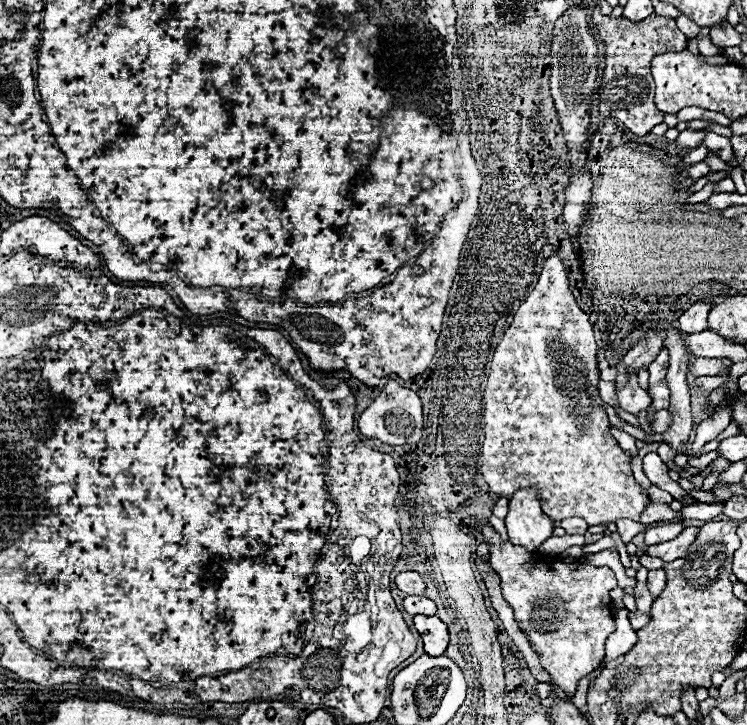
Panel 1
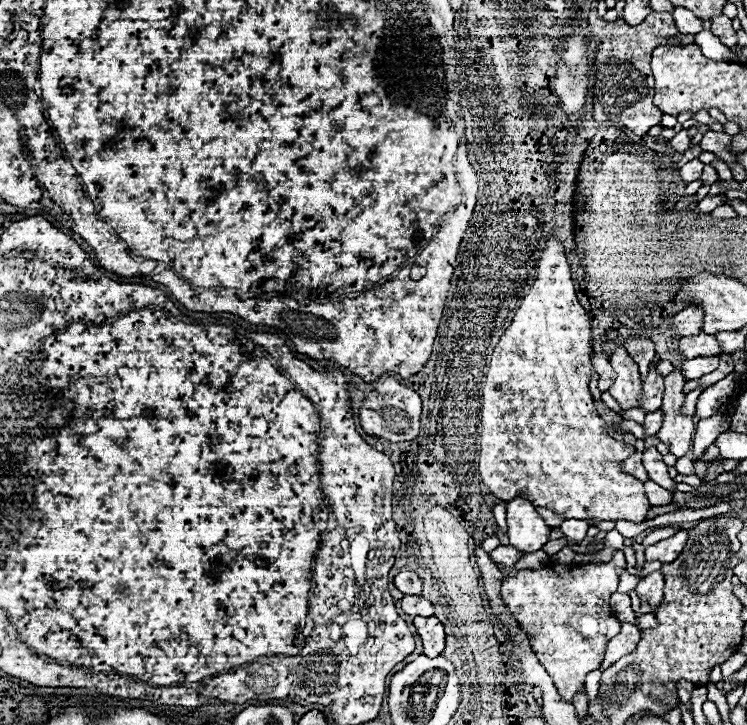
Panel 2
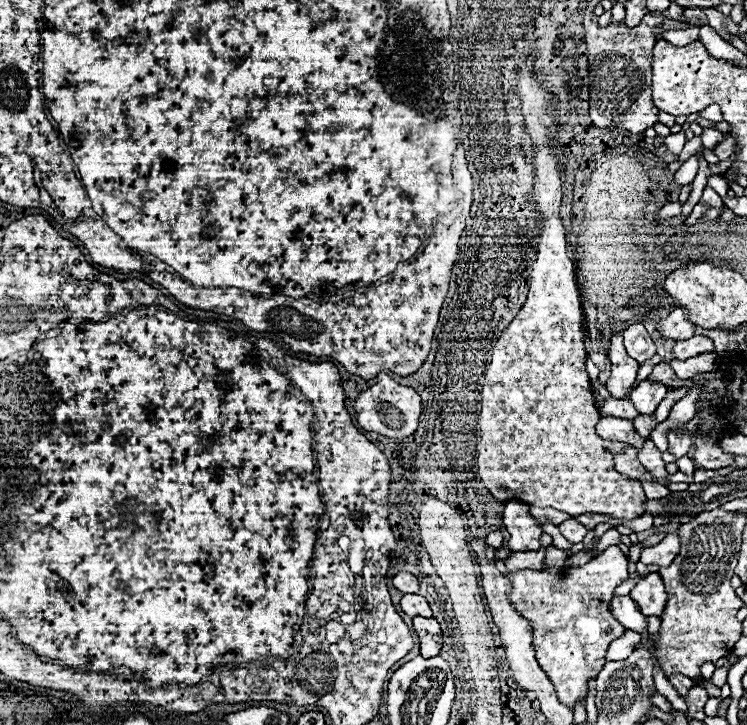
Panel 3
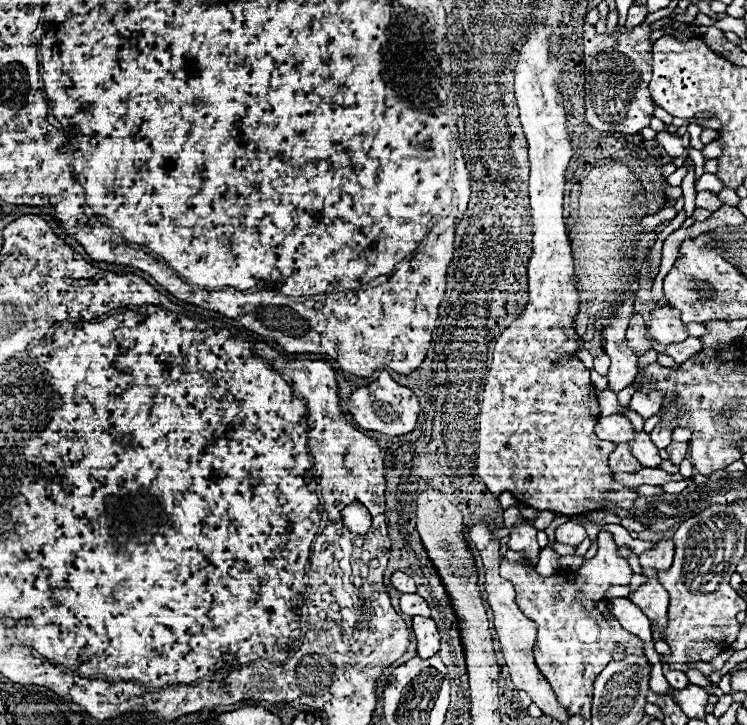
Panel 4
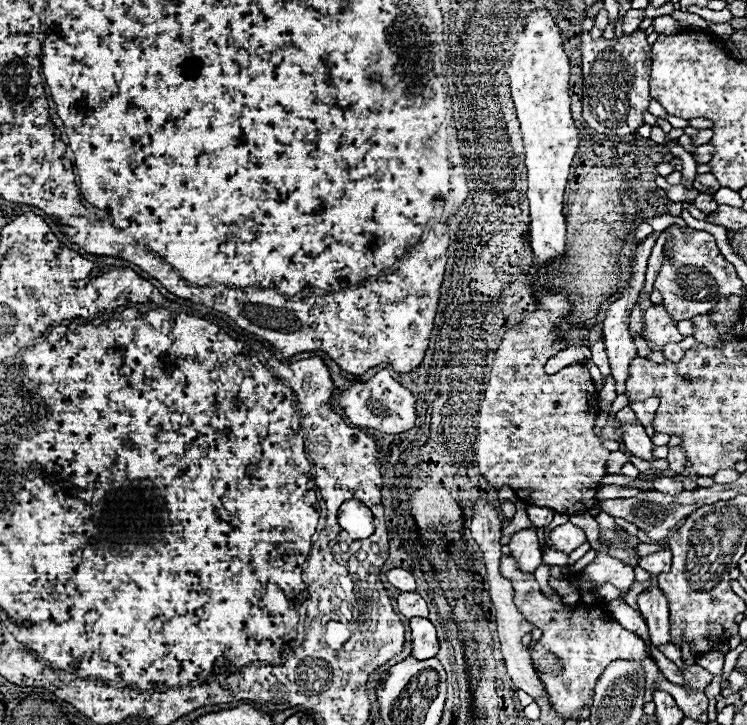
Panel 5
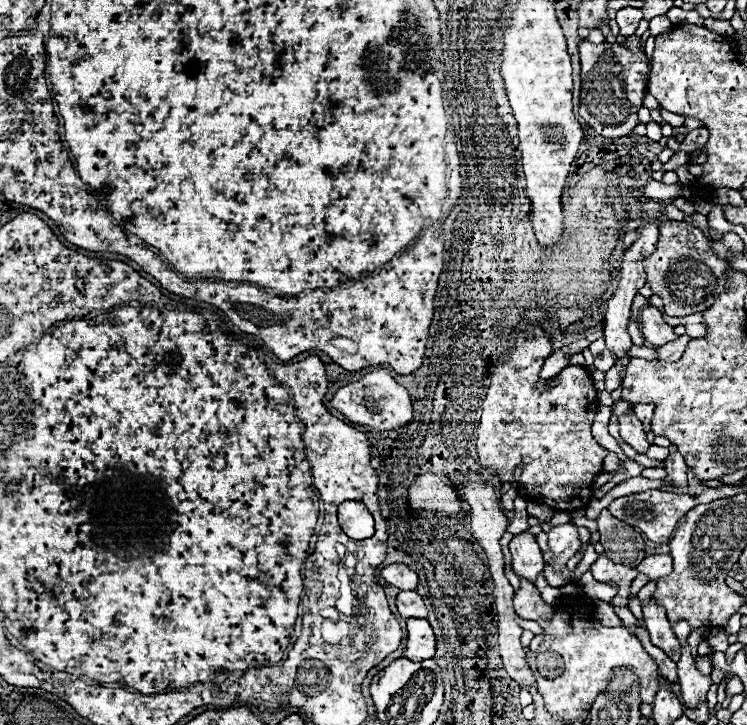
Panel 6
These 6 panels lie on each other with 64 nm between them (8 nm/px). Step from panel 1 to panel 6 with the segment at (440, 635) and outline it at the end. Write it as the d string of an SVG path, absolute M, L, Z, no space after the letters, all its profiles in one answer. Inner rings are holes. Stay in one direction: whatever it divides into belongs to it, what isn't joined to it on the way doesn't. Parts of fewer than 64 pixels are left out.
M408 618L406 628L408 628L408 646L406 646L404 656L416 662L434 658L436 638L434 638L434 630L428 624L428 620L426 618Z

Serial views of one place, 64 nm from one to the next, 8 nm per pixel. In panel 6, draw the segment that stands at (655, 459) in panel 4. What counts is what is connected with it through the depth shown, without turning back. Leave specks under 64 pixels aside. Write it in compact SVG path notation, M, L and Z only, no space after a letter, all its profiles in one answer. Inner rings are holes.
M628 412L620 418L620 436L626 444L630 444L638 454L646 454L650 448L650 442L646 440L646 430L642 428L640 420L634 416L634 412Z

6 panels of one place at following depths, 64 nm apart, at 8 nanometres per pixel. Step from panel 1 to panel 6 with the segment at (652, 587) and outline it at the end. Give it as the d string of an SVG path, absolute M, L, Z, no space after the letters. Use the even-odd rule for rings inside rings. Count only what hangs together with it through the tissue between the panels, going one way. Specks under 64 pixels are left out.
M650 598L648 602L644 602L642 604L642 614L644 614L646 630L650 632L650 638L652 638L654 646L662 648L666 654L680 648L680 642L674 636L674 632L670 628L670 622L666 618L666 610L658 600Z

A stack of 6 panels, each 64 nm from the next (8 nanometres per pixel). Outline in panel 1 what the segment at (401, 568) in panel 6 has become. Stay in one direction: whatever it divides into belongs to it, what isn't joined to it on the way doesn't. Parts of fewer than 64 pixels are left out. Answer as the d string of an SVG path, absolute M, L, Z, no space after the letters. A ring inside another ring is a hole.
M400 572L396 576L396 586L406 594L412 594L412 592L422 594L426 588L426 584L418 572Z

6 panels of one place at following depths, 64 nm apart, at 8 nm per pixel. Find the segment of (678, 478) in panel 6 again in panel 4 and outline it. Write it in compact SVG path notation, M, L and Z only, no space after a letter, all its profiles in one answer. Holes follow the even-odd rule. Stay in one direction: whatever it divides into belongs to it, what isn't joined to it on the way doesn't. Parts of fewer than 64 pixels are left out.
M672 442L666 450L668 450L668 454L670 454L670 462L678 466L678 464L686 458L686 452L688 452L688 442Z

